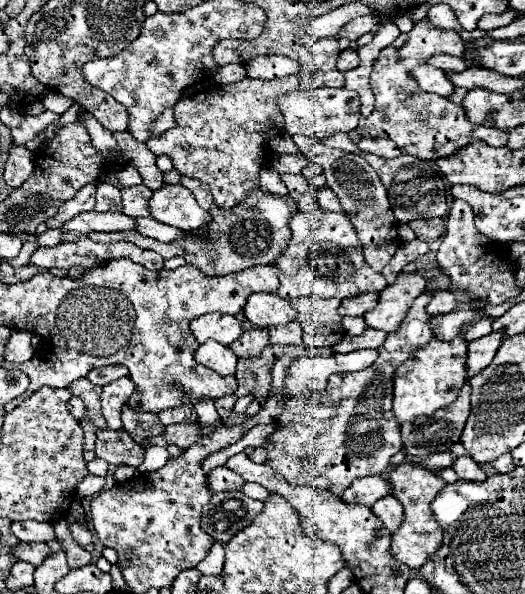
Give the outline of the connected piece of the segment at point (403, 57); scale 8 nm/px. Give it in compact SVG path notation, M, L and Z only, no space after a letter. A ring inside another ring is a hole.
M426 20L418 22L410 32L400 34L396 40L406 40L406 48L400 42L392 42L386 46L380 56L374 60L374 70L370 74L370 86L376 96L376 108L368 118L362 118L358 128L348 136L354 142L362 138L386 138L398 144L404 154L418 156L420 160L436 160L442 156L450 156L472 140L482 140L488 146L506 146L508 132L500 132L498 128L476 126L464 116L464 108L460 104L452 104L450 100L420 92L418 84L408 76L408 70L426 64L434 54L464 54L464 40L454 30L440 30Z

